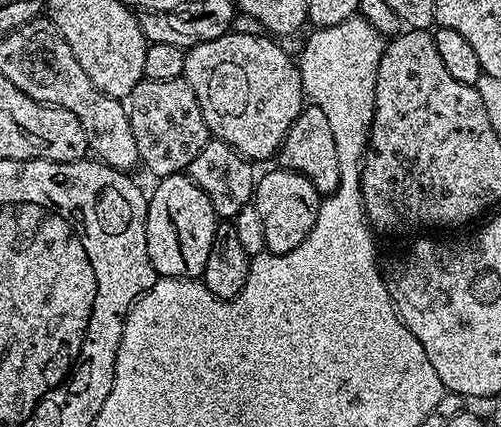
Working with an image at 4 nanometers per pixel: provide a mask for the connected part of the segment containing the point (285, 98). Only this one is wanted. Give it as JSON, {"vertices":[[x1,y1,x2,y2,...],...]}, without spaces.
{"vertices":[[231,32,216,40,208,40,208,44,200,44,186,51,184,64,186,83,192,92,196,92,200,112,204,112,204,124,208,124,211,135,219,142,227,142,251,160,273,159,277,155,288,128,292,128,304,105,302,77,297,61,293,57,289,58,285,48,277,46,273,37,258,34]]}

